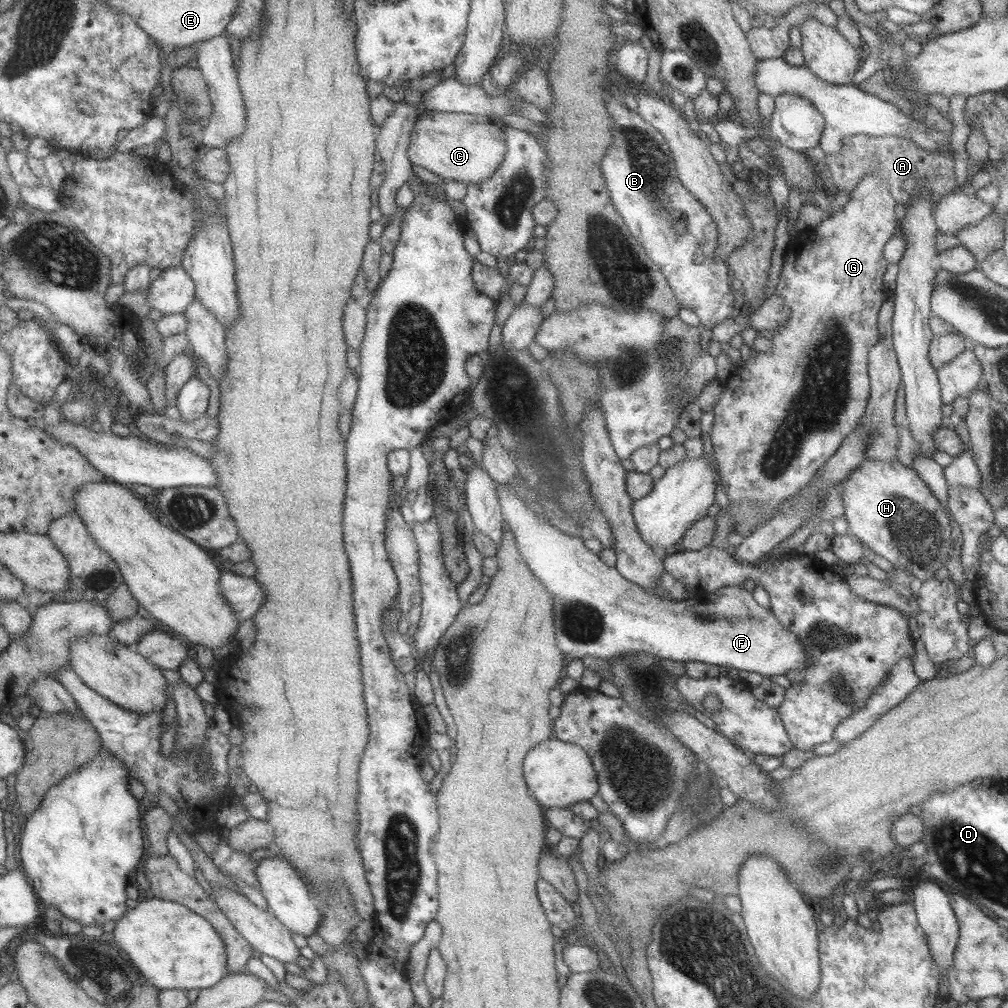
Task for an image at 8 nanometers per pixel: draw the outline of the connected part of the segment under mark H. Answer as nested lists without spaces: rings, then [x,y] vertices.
[[[864,460],[842,482],[844,518],[848,532],[882,556],[893,567],[902,568],[918,582],[933,581],[935,570],[945,565],[951,553],[949,518],[938,498],[912,467],[899,461]]]

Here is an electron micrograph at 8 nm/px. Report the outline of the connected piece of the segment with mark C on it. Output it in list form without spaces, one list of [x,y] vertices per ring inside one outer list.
[[[420,111],[415,121],[407,145],[407,158],[413,166],[419,166],[442,180],[455,182],[481,183],[493,175],[493,171],[501,165],[505,157],[505,142],[500,123],[491,120],[489,116],[465,114],[460,112]]]

